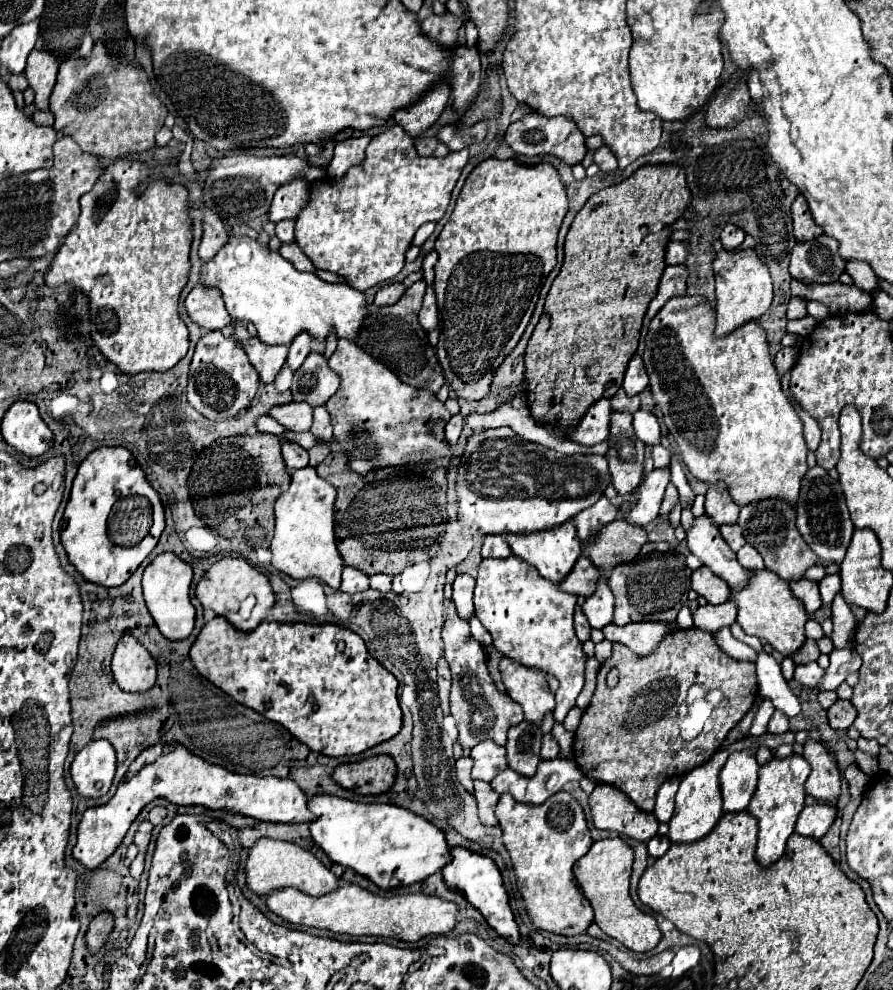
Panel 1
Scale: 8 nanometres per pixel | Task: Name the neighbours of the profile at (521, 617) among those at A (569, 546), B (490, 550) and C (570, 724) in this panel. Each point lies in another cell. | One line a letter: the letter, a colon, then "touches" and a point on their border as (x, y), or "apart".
A: touches (534, 568)
B: touches (497, 558)
C: touches (567, 713)

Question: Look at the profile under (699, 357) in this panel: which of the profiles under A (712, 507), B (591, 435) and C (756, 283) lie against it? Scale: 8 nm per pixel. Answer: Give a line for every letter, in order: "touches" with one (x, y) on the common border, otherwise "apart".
A: touches (728, 490)
B: apart
C: touches (732, 329)

